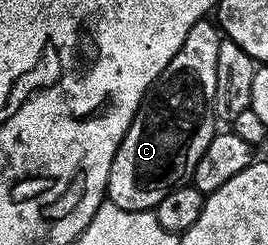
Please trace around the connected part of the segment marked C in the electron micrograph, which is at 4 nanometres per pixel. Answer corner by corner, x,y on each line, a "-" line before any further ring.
209,18
192,25
188,37
184,37
184,45
180,45
180,53
176,53
176,57
168,61
168,69
160,73
160,77
142,100
138,112
134,114
132,125
128,125
128,133
124,133
124,141
120,141
116,149
106,186
106,199
109,202
120,205
120,209
125,211
153,211
160,201
164,201
164,197
168,197
173,187
185,184
193,176
196,161
204,157
204,149
208,149
216,134
216,56
220,53
222,38
217,22

